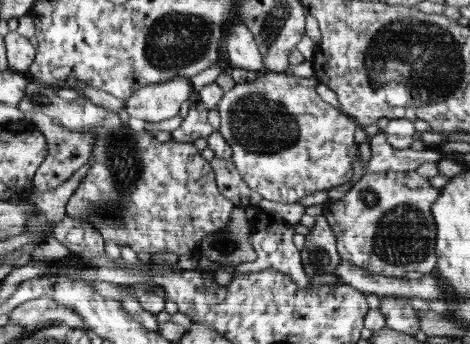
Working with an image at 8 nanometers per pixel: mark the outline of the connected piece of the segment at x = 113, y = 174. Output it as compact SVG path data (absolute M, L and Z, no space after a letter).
M29 80L23 100L17 107L27 117L30 113L40 111L50 120L58 119L60 126L64 128L78 132L93 130L96 134L91 157L76 176L75 189L66 203L65 212L70 217L89 221L102 234L105 242L113 241L121 247L130 247L136 253L166 251L178 256L197 250L199 243L207 235L222 231L229 224L235 205L220 193L211 162L202 156L194 143L182 143L174 139L160 142L154 137L155 133L146 129L133 131L120 121L118 113L106 111L82 95L77 100L62 99L57 94L57 89Z

